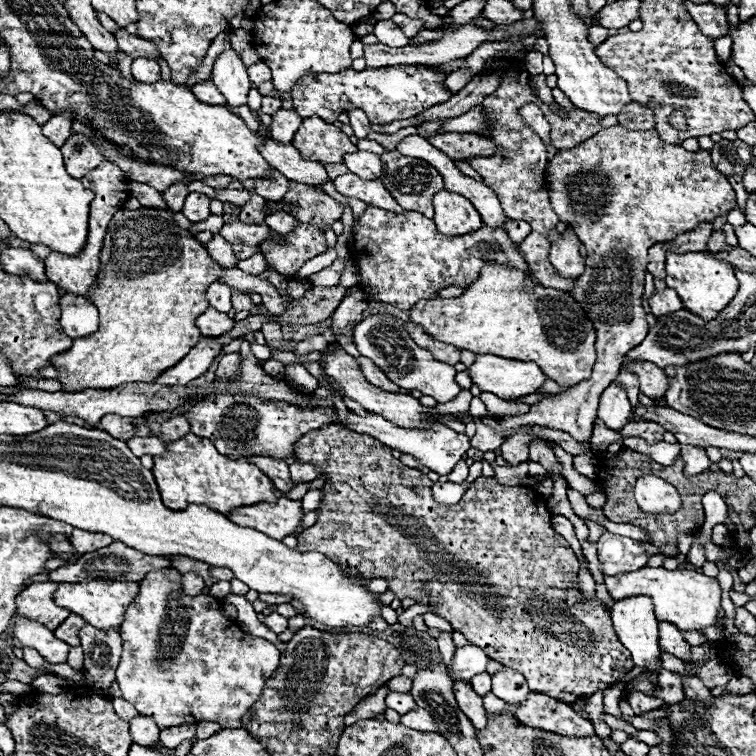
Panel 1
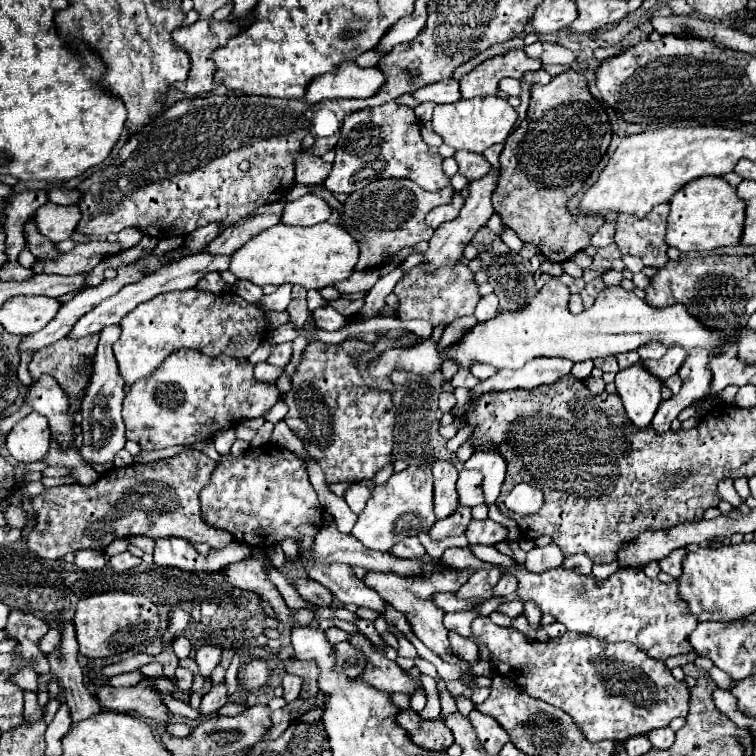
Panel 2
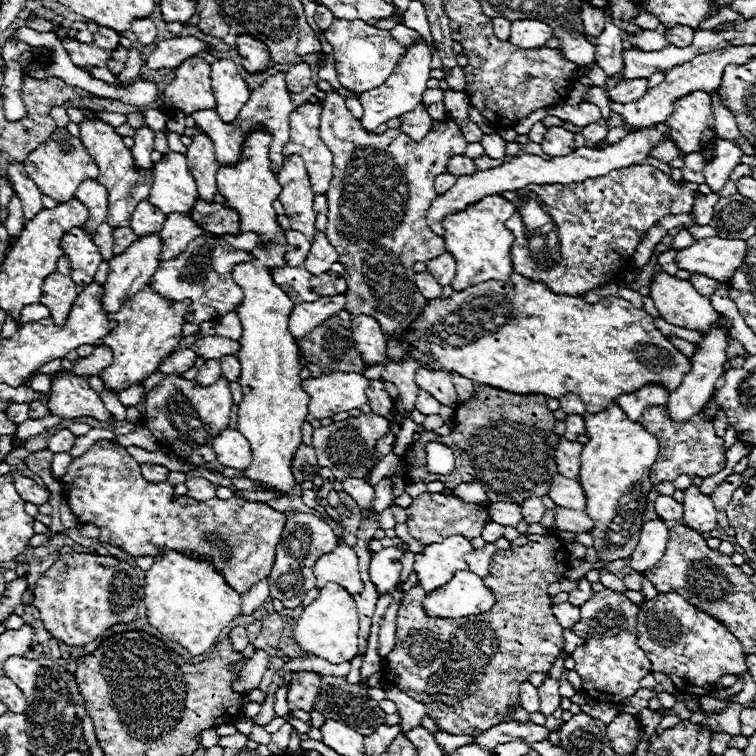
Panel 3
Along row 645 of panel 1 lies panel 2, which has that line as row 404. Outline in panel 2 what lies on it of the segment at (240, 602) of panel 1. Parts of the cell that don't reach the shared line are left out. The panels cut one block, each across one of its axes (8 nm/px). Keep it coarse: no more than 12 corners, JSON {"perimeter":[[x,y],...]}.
{"perimeter":[[282,400],[264,414],[264,420],[276,424],[288,414]]}

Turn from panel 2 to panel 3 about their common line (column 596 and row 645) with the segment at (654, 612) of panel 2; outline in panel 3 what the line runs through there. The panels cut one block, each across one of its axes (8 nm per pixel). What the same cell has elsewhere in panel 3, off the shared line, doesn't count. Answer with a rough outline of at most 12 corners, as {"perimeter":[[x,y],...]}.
{"perimeter":[[610,588],[580,608],[572,658],[590,698],[616,704],[652,672],[638,604]]}

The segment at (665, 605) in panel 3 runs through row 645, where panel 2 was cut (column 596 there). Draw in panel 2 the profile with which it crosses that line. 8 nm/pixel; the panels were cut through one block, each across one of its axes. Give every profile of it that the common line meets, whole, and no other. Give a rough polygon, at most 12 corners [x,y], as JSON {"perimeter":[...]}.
{"perimeter":[[488,616],[472,640],[592,742],[688,714],[686,682],[634,644],[538,642]]}

